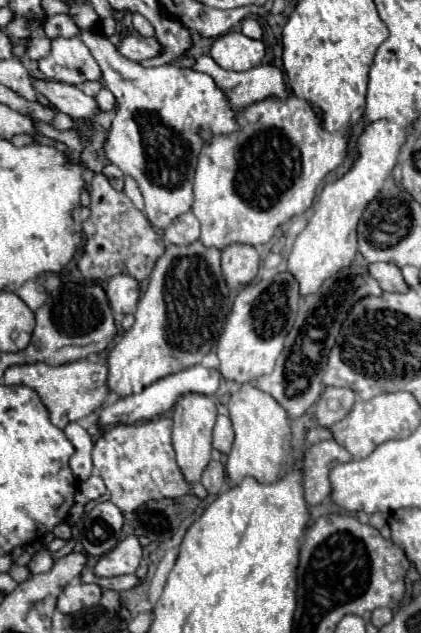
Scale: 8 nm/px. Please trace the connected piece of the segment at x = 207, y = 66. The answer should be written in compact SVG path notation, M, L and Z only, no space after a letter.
M211 56L195 58L193 70L209 74L217 88L225 94L231 108L245 108L257 100L265 100L269 96L285 98L287 88L283 82L283 72L271 64L251 68L249 72L227 72Z

